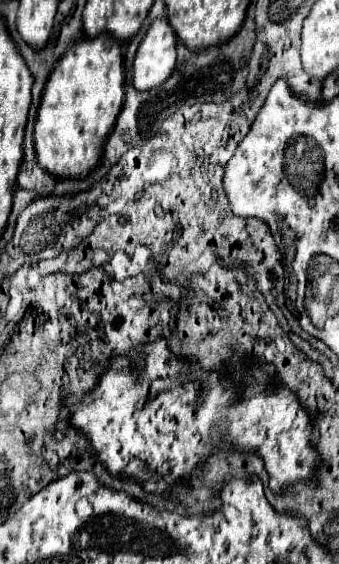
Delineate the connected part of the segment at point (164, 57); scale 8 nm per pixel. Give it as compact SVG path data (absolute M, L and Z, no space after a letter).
M154 21L142 39L136 59L132 85L136 91L160 87L176 67L176 33L168 21Z

